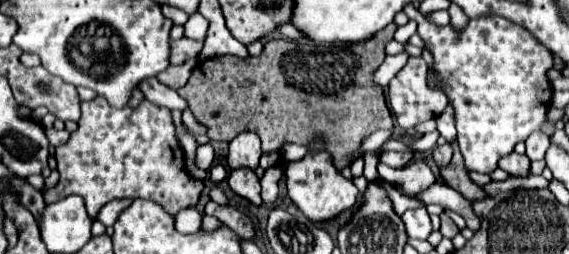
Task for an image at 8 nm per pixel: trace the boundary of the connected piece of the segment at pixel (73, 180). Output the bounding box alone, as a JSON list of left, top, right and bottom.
[44,97,204,219]

